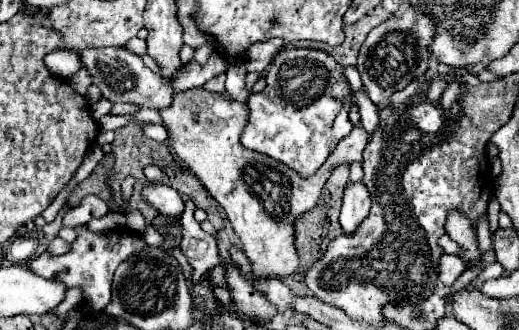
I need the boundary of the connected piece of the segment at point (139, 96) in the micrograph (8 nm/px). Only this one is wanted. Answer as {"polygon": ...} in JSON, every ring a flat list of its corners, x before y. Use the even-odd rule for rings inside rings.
{"polygon":[[124,47,88,49,88,53,84,53,82,57,82,63,90,71,94,83,100,87,102,97,108,99,110,103,134,103,138,107,150,107,150,109,166,109,172,105,172,97,176,91,168,85,168,81,158,73,150,71,144,65,142,57,130,53]]}

